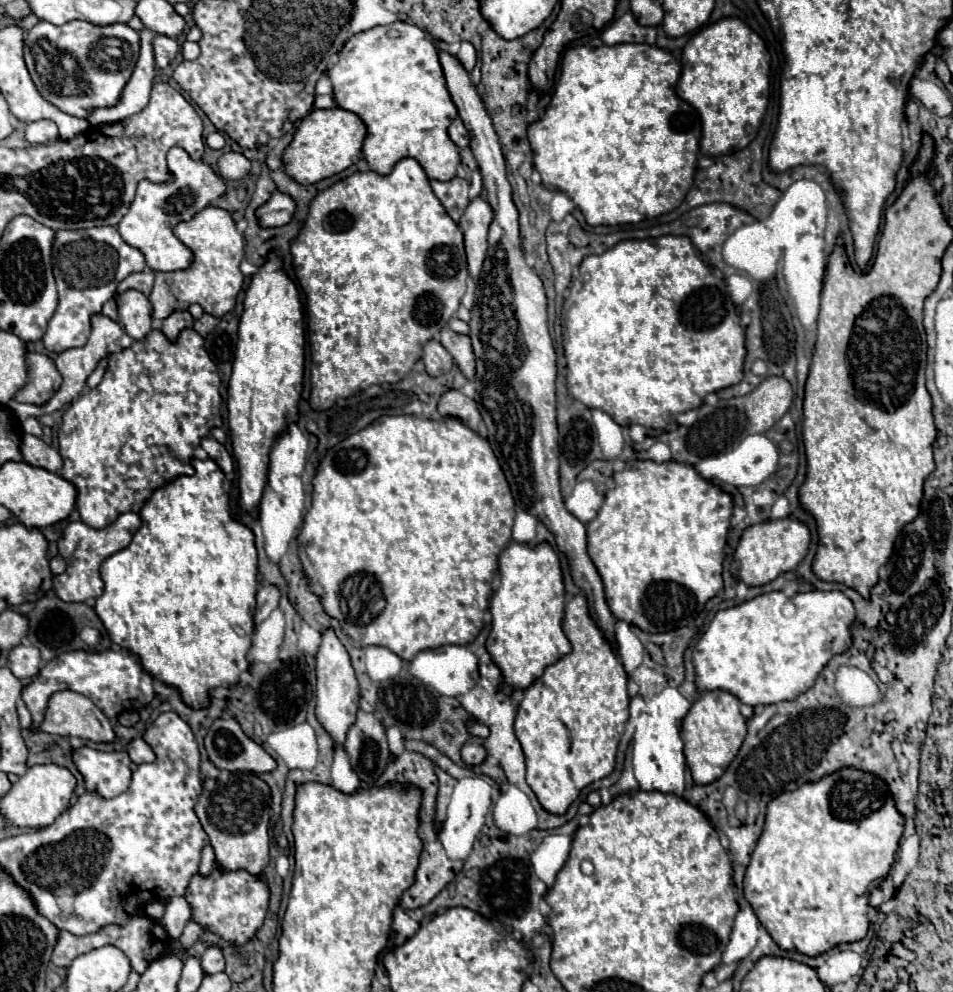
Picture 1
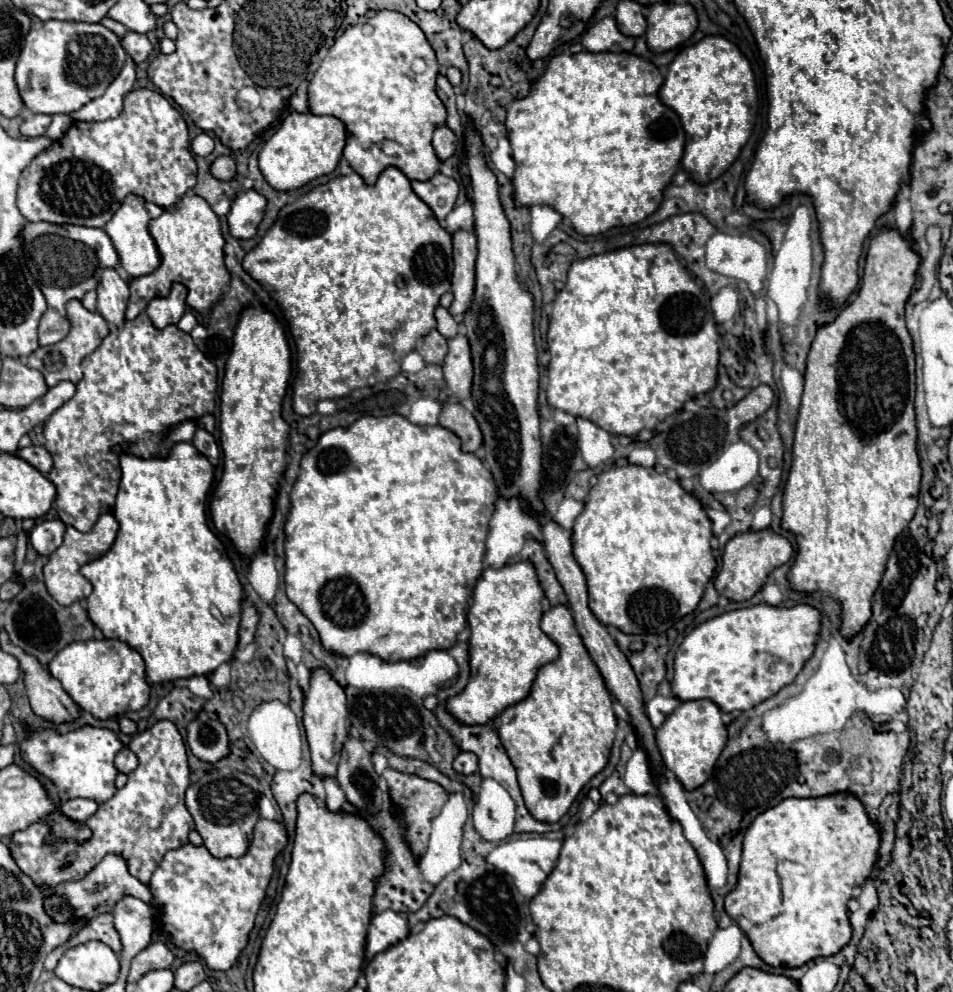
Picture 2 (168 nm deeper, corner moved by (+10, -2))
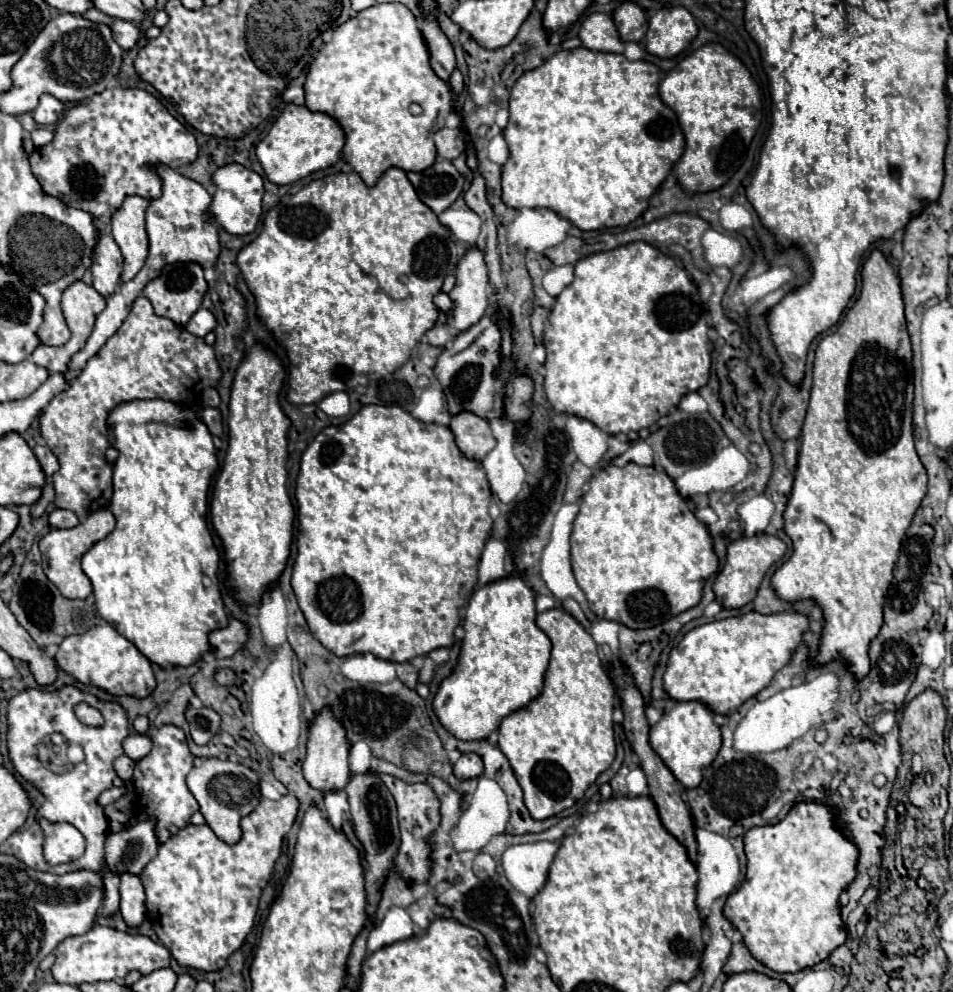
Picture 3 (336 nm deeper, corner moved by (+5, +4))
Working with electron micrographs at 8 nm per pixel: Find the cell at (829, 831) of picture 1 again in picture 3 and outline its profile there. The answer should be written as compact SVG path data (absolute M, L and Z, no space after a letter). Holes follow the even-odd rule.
M797 802L789 814L769 826L753 826L745 832L747 874L743 884L727 896L723 914L743 934L751 954L775 972L799 972L825 960L835 948L845 944L847 926L841 920L839 896L855 880L859 850L837 826L837 812L829 804Z

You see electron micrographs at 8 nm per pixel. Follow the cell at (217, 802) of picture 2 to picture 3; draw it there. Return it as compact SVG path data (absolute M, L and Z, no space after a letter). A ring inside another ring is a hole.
M207 758L203 760L201 766L195 766L189 772L187 786L189 792L195 796L195 800L199 802L201 814L205 816L209 828L217 834L217 838L221 838L227 844L237 844L241 840L241 826L239 826L241 818L245 814L251 814L261 800L259 772L239 762Z

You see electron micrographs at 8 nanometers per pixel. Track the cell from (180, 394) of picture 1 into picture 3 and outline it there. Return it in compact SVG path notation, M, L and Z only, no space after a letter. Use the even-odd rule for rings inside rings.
M139 296L123 326L89 358L71 386L57 394L41 414L41 436L59 460L59 470L51 476L55 506L75 512L79 520L85 520L93 510L109 506L113 464L105 458L105 450L109 448L107 418L111 410L123 402L153 398L191 408L201 398L201 386L217 388L221 376L213 346L169 318L153 314L151 302Z

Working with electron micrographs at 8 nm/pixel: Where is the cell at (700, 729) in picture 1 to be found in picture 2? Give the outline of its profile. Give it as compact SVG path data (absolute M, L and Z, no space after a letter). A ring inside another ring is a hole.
M710 700L680 702L678 708L656 730L656 746L660 750L664 766L682 782L686 790L696 790L708 780L726 740L726 726L720 720L720 708Z

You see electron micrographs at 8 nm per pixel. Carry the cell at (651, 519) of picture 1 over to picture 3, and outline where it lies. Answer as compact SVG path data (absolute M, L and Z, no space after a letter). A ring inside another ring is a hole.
M633 462L623 468L609 464L597 474L599 476L591 478L589 490L581 498L581 510L573 522L571 532L573 574L579 588L585 592L591 610L599 618L615 620L639 630L659 626L673 616L697 606L701 600L703 584L711 574L717 572L719 560L713 552L713 540L707 526L695 516L687 500L681 498L675 482L653 466L637 466Z

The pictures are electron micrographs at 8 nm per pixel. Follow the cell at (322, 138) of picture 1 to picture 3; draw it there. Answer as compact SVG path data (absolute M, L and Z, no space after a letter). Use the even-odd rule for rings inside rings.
M287 104L269 134L257 144L257 158L273 184L293 184L317 170L333 166L345 146L345 132L335 118L325 112L311 112L307 106Z

